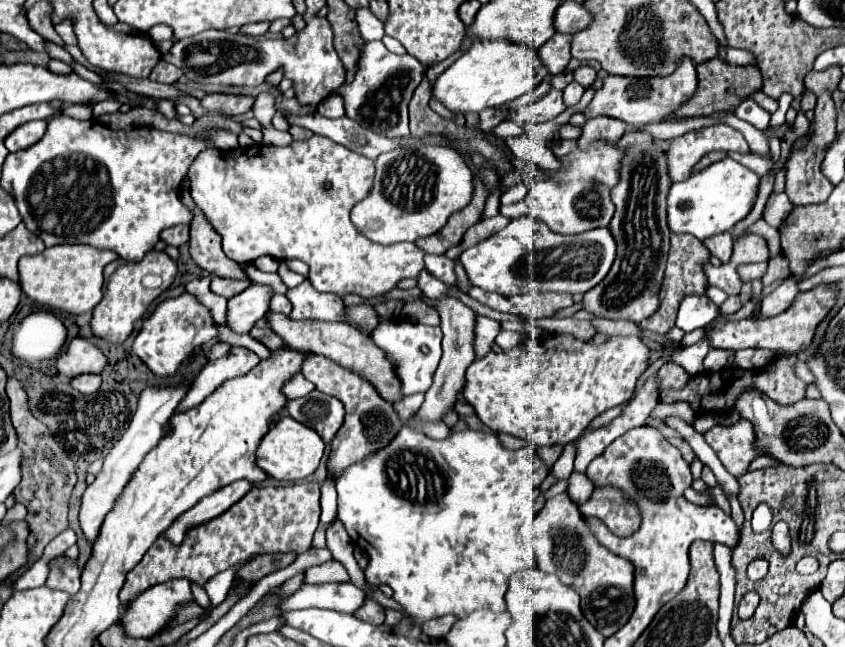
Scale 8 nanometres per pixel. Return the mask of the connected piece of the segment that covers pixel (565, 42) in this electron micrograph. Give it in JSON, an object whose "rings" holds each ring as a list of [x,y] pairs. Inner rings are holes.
{"rings":[[[556,33],[550,41],[546,41],[538,49],[538,55],[550,75],[558,75],[566,69],[566,65],[570,61],[570,43],[572,43],[572,35]]]}

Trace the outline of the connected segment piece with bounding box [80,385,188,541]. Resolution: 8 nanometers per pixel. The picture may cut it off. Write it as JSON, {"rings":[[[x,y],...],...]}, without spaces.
{"rings":[[[148,387],[142,395],[140,395],[140,403],[138,409],[130,421],[130,427],[126,429],[126,435],[112,447],[112,451],[106,455],[104,459],[104,467],[102,471],[96,475],[96,481],[92,485],[88,485],[84,497],[82,497],[82,509],[80,509],[80,527],[84,531],[84,535],[94,541],[94,537],[98,535],[98,527],[102,525],[102,519],[106,517],[106,513],[110,511],[110,505],[114,505],[114,499],[122,493],[122,487],[126,485],[126,481],[130,479],[130,475],[134,473],[134,467],[138,467],[138,463],[144,459],[144,455],[162,439],[164,435],[164,425],[168,423],[168,419],[172,417],[178,401],[182,399],[182,395],[186,395],[188,387],[166,387],[166,389],[158,389],[158,387]]]}

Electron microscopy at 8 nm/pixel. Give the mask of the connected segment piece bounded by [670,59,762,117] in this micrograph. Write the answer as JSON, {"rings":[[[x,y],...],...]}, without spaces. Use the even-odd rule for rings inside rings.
{"rings":[[[710,59],[696,67],[698,71],[698,95],[678,111],[678,115],[670,117],[704,117],[714,111],[738,107],[740,101],[750,97],[754,91],[762,89],[762,75],[756,65],[730,65],[722,59]]]}

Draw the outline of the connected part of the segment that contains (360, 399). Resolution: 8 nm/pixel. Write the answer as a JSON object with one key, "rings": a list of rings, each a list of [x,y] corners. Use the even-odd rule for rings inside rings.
{"rings":[[[310,355],[306,363],[302,365],[302,375],[314,383],[314,387],[322,393],[328,393],[336,399],[340,399],[346,407],[346,419],[336,433],[336,439],[332,441],[332,451],[330,451],[330,461],[328,461],[328,473],[334,477],[340,477],[346,465],[356,463],[358,459],[364,459],[370,455],[370,451],[378,451],[378,447],[384,447],[396,433],[398,427],[402,425],[400,419],[396,417],[392,403],[384,401],[370,383],[364,379],[358,379],[358,375],[352,375],[352,371],[346,371],[344,367],[338,367],[334,361],[322,357],[322,355]]]}

